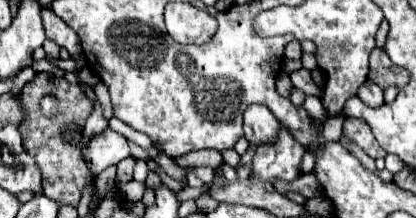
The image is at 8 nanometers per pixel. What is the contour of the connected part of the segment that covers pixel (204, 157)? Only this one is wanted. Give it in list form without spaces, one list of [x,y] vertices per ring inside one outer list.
[[[198,150],[198,152],[190,152],[186,156],[178,158],[180,166],[210,166],[210,168],[218,168],[222,164],[222,154],[214,152],[214,150]]]

